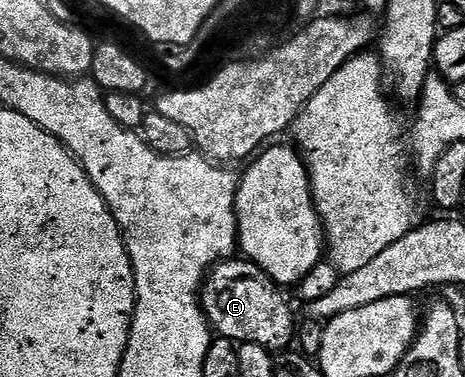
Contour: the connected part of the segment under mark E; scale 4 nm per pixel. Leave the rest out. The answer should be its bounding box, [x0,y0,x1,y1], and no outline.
[201,258,297,354]

